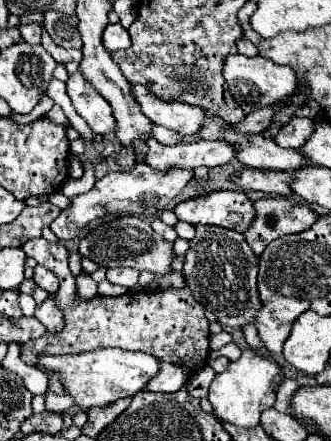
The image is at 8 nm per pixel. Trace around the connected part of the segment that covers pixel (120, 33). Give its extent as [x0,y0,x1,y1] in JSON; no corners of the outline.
[102,23,130,51]

